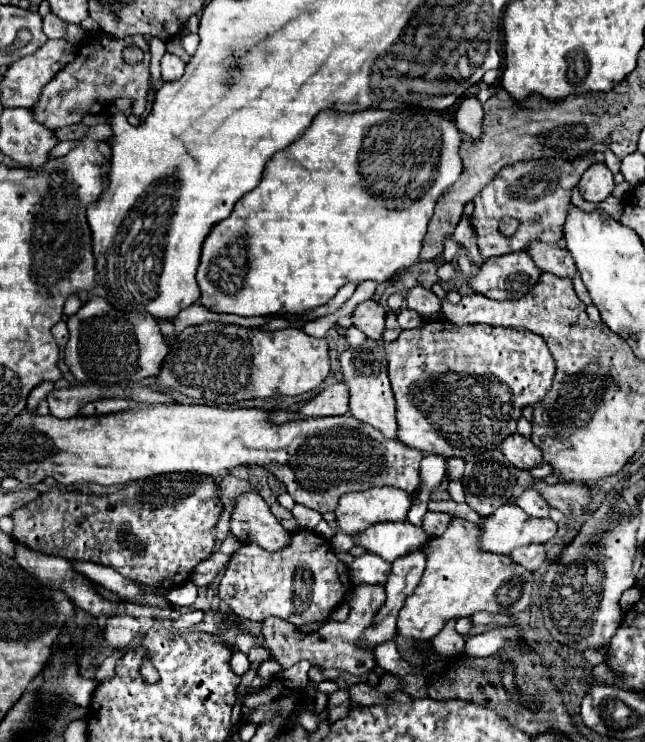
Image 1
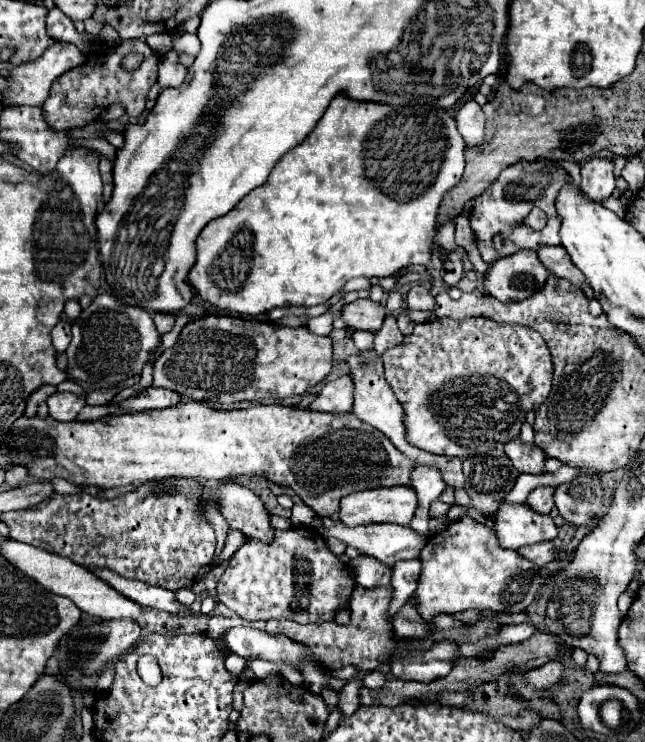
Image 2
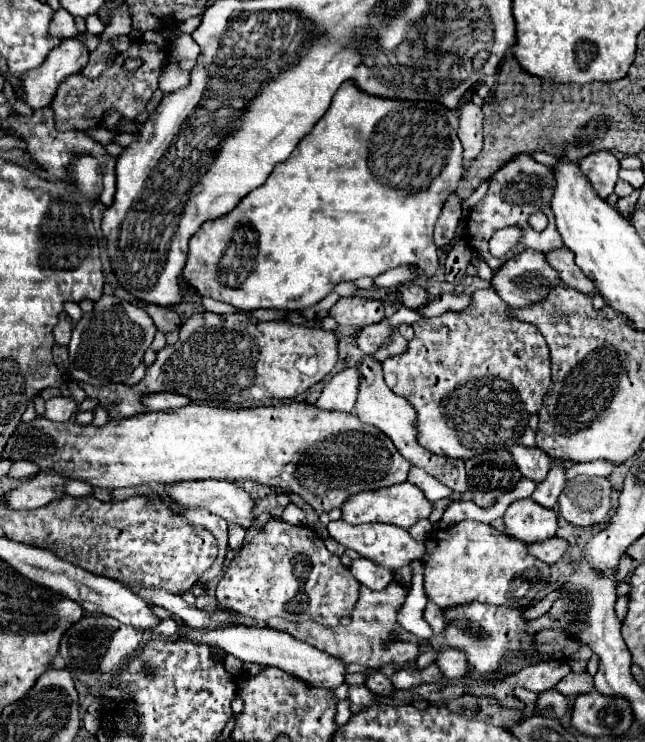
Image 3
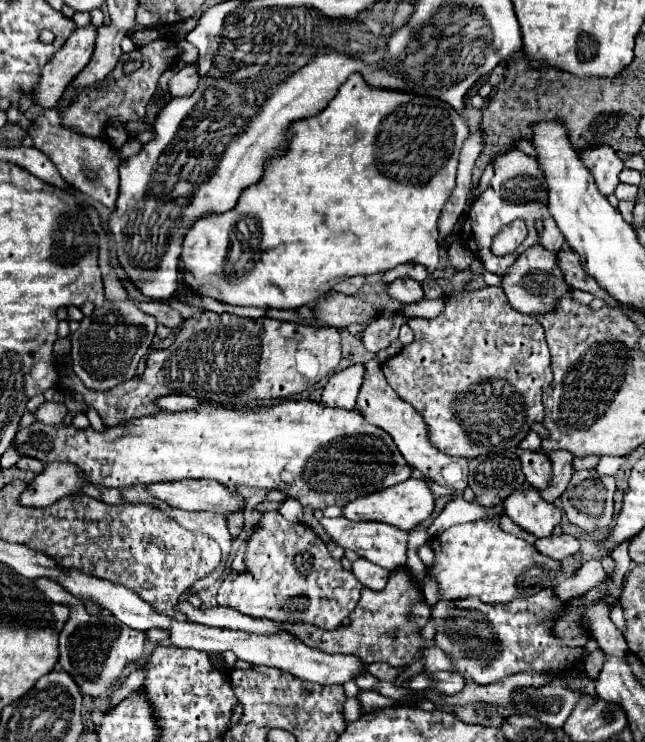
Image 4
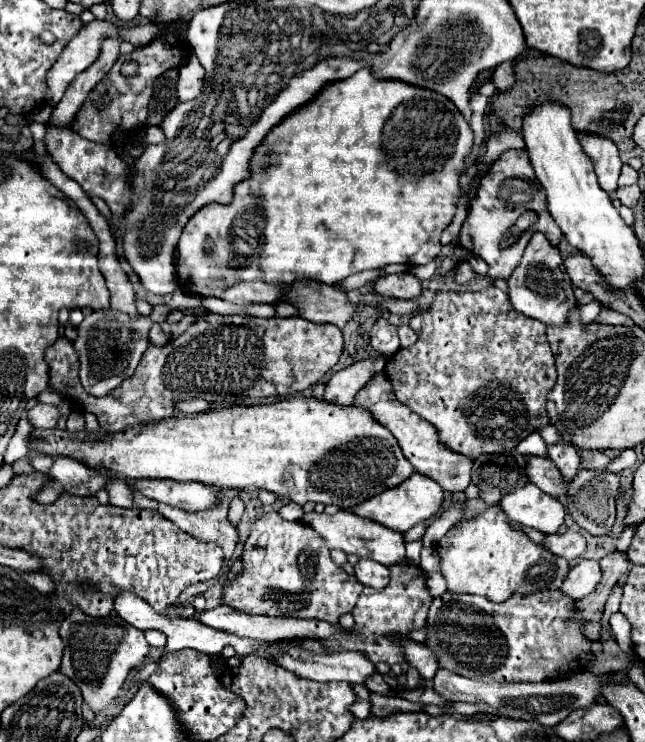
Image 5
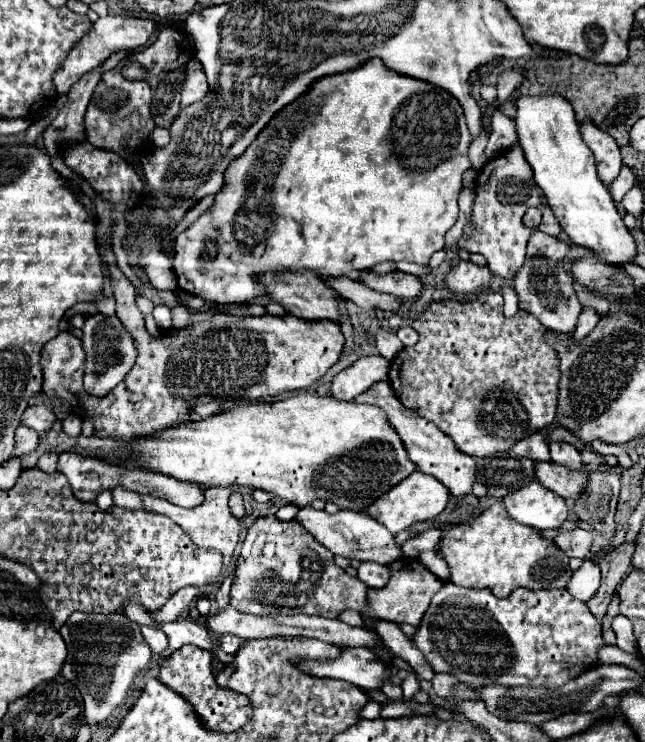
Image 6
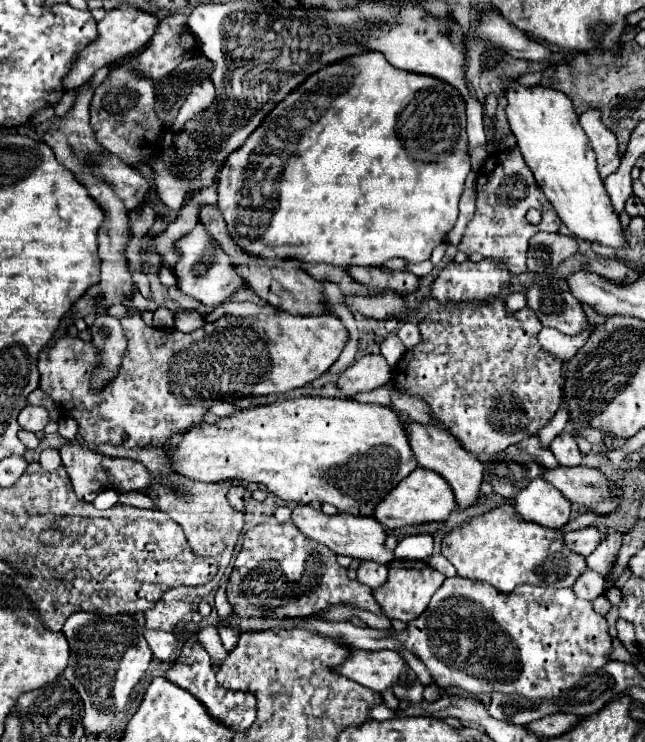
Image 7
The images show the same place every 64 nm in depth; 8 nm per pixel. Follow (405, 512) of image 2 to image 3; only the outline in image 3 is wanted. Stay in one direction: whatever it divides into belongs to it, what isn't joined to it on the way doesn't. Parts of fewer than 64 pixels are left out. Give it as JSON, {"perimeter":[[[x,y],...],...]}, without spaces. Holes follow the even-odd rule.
{"perimeter":[[[412,482],[394,484],[394,486],[388,486],[388,488],[374,490],[374,492],[362,492],[362,494],[356,494],[356,496],[348,498],[342,504],[342,520],[348,522],[348,524],[386,522],[386,524],[394,524],[394,526],[400,526],[400,528],[408,530],[412,524],[416,524],[422,518],[428,518],[430,514],[432,514],[432,502]]]}

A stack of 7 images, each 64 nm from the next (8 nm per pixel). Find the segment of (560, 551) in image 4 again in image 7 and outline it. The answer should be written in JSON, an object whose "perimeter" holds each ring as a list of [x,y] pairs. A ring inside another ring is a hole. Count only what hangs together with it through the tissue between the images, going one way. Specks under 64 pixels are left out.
{"perimeter":[[[586,526],[586,528],[580,528],[580,530],[568,532],[568,536],[564,536],[564,538],[566,538],[566,544],[574,552],[578,552],[582,556],[590,556],[596,550],[596,546],[602,542],[604,534],[594,526]]]}

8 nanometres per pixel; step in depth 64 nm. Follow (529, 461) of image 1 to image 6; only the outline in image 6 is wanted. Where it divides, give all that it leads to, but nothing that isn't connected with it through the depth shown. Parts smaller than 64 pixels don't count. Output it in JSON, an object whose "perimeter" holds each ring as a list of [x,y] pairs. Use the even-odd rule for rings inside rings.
{"perimeter":[[[536,464],[536,480],[566,500],[576,500],[586,492],[588,472],[568,470],[560,464]]]}

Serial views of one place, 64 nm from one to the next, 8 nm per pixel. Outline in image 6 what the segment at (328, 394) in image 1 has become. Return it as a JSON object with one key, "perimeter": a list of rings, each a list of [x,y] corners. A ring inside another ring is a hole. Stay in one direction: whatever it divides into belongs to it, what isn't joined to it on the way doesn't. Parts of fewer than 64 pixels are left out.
{"perimeter":[[[364,356],[358,358],[352,366],[336,374],[332,380],[332,396],[338,400],[354,400],[360,392],[372,388],[380,380],[388,380],[390,362],[382,356]]]}

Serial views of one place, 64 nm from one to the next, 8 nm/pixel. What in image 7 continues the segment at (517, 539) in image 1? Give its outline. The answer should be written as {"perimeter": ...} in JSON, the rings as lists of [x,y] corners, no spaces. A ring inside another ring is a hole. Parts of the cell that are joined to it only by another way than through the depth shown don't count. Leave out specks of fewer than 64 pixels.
{"perimeter":[[[542,476],[532,480],[524,490],[516,494],[516,512],[524,520],[536,522],[546,528],[562,528],[570,520],[572,502],[564,498]]]}

